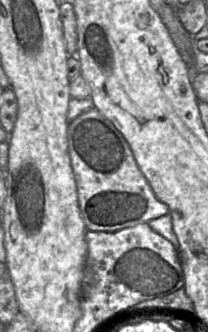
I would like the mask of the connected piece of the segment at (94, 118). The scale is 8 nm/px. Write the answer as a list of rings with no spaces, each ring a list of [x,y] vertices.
[[[96,108],[80,114],[68,125],[67,139],[87,230],[116,232],[169,214],[168,206],[156,197],[139,169],[123,135]]]

